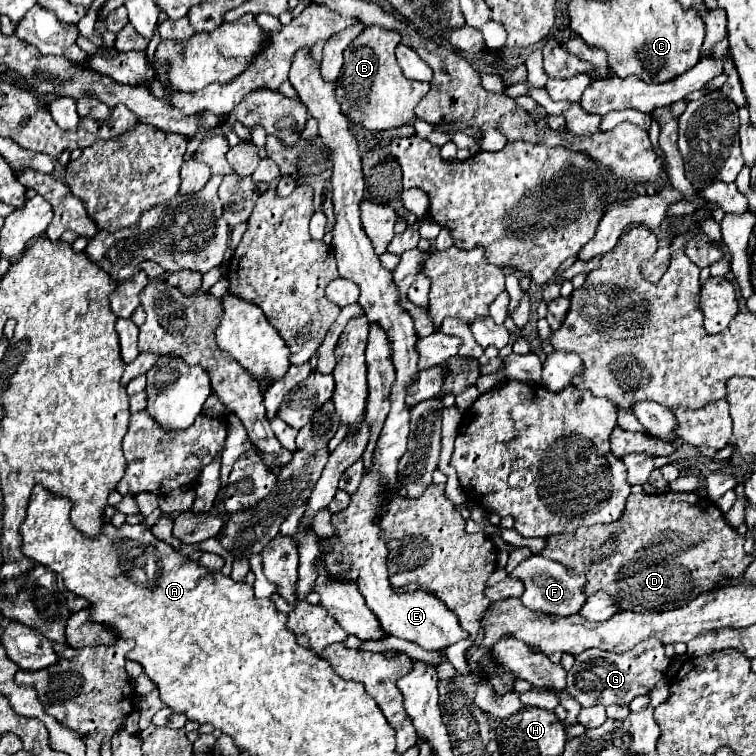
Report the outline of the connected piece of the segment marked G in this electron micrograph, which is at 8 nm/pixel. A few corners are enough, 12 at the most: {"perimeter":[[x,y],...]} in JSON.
{"perimeter":[[656,638],[576,656],[566,692],[584,708],[628,706],[666,674]]}

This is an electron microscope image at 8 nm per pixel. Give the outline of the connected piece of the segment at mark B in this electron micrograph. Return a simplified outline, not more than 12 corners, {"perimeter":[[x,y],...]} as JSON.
{"perimeter":[[398,32],[344,50],[342,114],[364,130],[412,122],[430,84],[402,76]]}

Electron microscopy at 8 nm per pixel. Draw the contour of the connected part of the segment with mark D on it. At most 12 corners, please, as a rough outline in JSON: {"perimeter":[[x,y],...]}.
{"perimeter":[[694,492],[544,538],[620,610],[676,610],[750,558]]}

